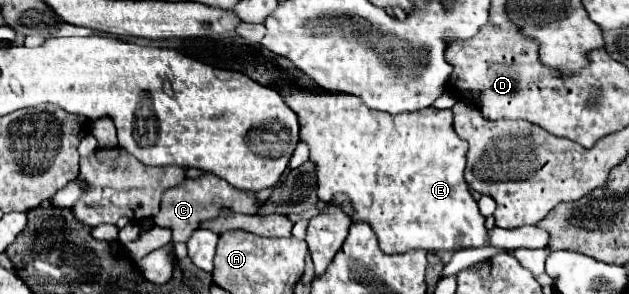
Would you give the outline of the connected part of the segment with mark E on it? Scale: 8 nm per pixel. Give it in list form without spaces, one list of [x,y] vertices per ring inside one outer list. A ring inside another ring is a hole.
[[[278,86],[284,102],[296,112],[298,122],[300,122],[300,138],[310,146],[310,160],[316,164],[316,176],[318,176],[318,198],[322,202],[330,202],[334,194],[342,192],[350,198],[352,208],[356,210],[356,220],[368,220],[372,230],[378,236],[378,244],[382,248],[382,252],[386,254],[402,254],[406,250],[412,248],[424,248],[424,250],[460,250],[460,248],[478,248],[478,246],[498,246],[498,248],[506,248],[508,252],[514,252],[516,248],[548,248],[550,242],[550,234],[538,226],[520,226],[518,230],[502,230],[502,228],[494,228],[490,234],[486,234],[486,226],[484,226],[484,216],[478,210],[476,200],[470,194],[468,184],[464,182],[464,168],[466,168],[466,152],[468,146],[464,140],[458,138],[458,134],[454,132],[452,126],[452,110],[434,110],[434,108],[426,108],[426,110],[418,110],[418,112],[402,112],[402,114],[386,114],[380,110],[372,110],[368,108],[360,98],[348,96],[348,94],[318,94],[318,92],[310,92],[306,94],[306,90],[294,90],[294,86]]]

